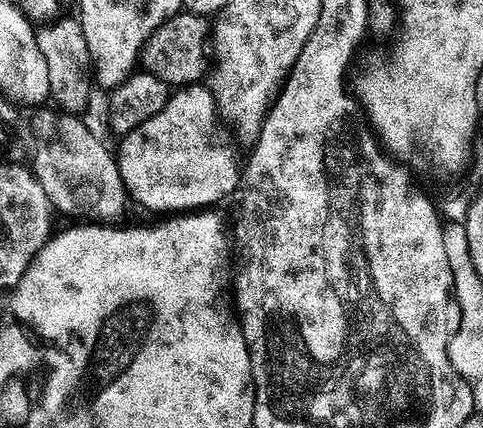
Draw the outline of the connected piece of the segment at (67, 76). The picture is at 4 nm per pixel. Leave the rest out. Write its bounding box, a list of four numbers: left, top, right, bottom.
[36,16,94,115]

